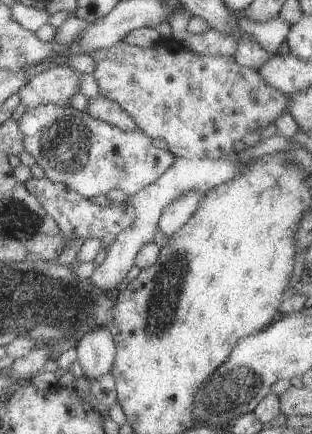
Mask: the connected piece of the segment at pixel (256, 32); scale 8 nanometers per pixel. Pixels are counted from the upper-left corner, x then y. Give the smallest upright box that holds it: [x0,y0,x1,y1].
[238,16,291,55]

